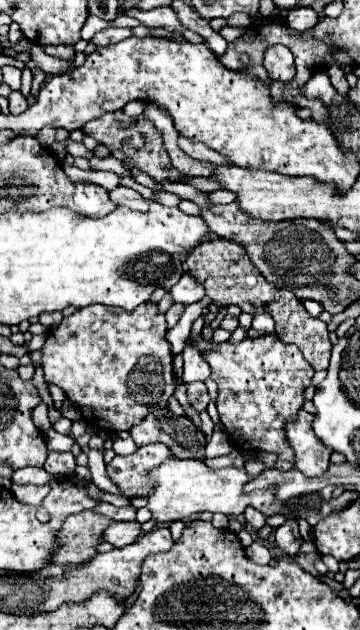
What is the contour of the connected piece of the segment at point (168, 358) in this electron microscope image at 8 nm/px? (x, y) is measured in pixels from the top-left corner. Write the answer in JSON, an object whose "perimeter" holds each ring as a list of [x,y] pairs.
{"perimeter":[[[156,302],[138,306],[134,312],[124,312],[120,308],[110,308],[102,304],[92,304],[64,318],[56,326],[42,348],[42,368],[48,384],[56,384],[64,394],[80,406],[82,418],[88,426],[102,428],[102,432],[122,432],[138,424],[154,408],[166,408],[170,396],[174,394],[180,380],[174,376],[172,368],[172,348],[166,340],[166,318],[158,310]]]}

